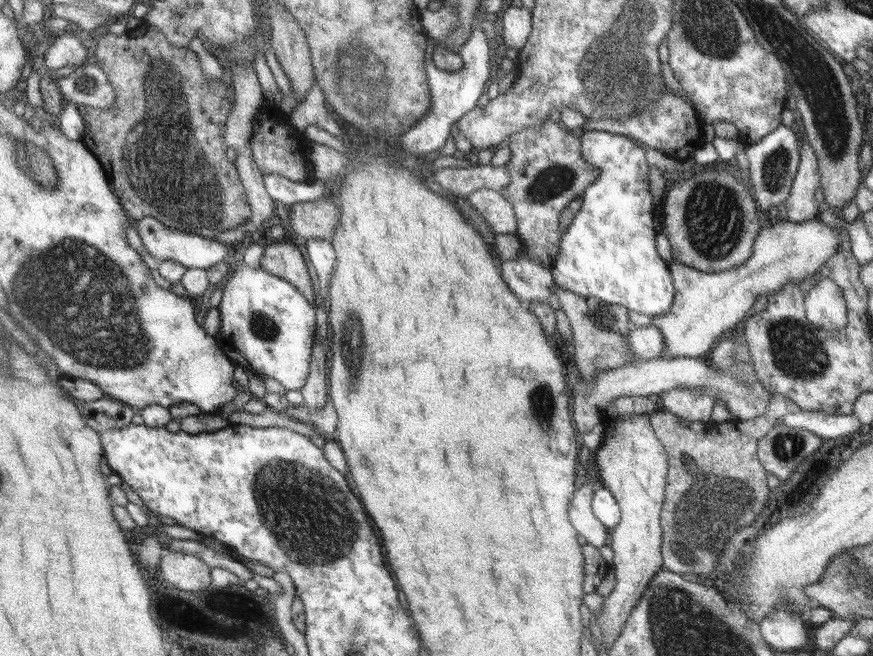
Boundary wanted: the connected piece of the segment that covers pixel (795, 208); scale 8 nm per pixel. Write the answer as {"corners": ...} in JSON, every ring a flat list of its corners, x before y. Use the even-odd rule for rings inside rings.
{"corners":[[810,143,802,144,801,168,793,180,792,192,785,200,790,222,802,222,814,219,818,216,818,204,815,191,818,190,821,181,819,167,815,160,817,155]]}

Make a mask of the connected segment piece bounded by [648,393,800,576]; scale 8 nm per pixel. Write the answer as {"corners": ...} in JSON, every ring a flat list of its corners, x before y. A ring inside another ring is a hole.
{"corners":[[772,393,767,411,762,416,747,421,732,420,723,423,709,420,706,429,698,433,683,426,682,422,679,422,679,416,670,411,661,409,648,414,650,426,656,431,657,438,661,440,669,456,668,489,665,493,664,508,661,510,661,526,664,528,664,544,661,550,664,553,663,567,666,570,699,576,712,573,716,569,724,540,732,532,736,532,740,526,748,526,750,522,756,520,756,516,764,508,762,502,766,502,770,494,768,492,770,488,766,486,766,469,760,458,756,458,756,446,762,438,766,437,766,434,770,433,774,425,780,422,782,416,796,410,800,408,786,395]]}

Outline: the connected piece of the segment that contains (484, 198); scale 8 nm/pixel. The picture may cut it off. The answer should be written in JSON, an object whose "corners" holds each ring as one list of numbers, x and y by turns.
{"corners":[[480,189,466,196,468,202,482,214,488,225,498,234,515,234,517,215,512,203,497,190]]}

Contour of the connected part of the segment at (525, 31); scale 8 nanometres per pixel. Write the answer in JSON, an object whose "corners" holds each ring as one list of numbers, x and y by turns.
{"corners":[[523,4,521,7,508,6,502,16,502,37,506,48,520,50,528,44,533,32,532,11]]}

